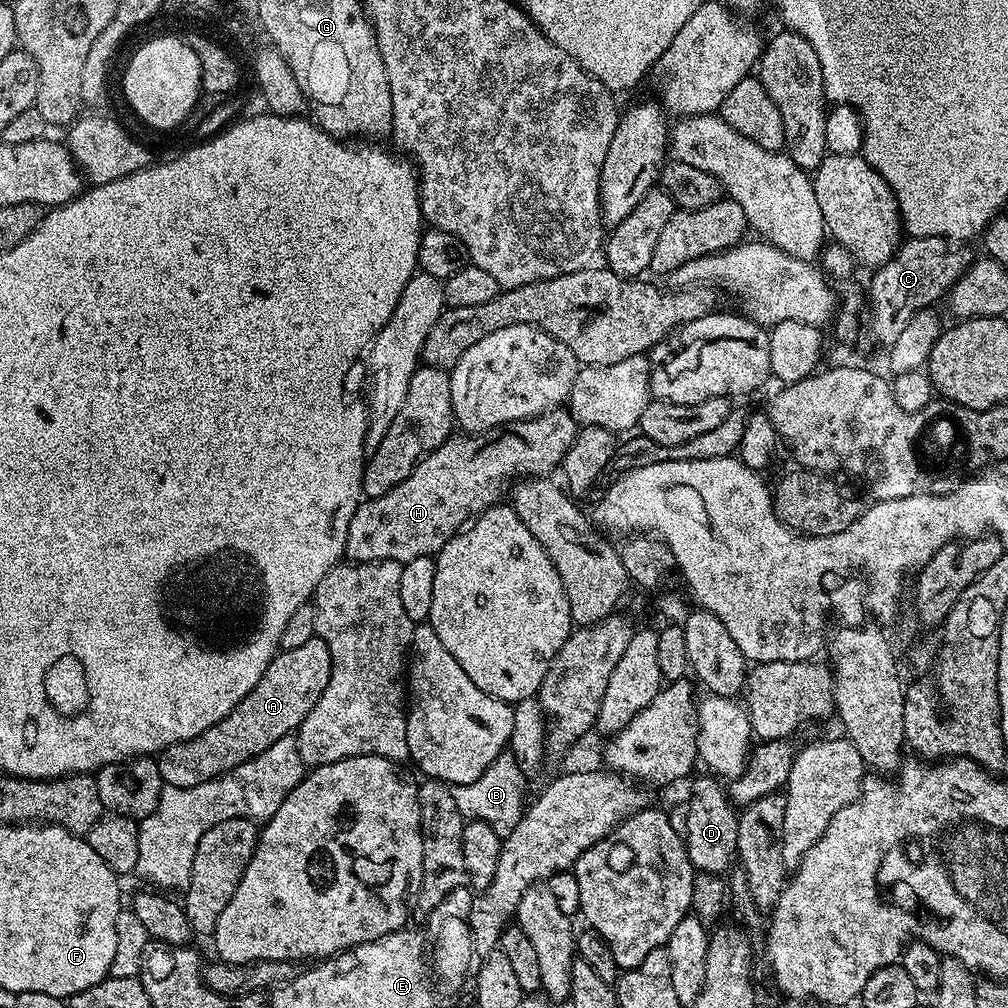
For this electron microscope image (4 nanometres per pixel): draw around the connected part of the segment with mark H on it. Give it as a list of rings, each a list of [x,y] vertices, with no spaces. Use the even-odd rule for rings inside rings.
[[[561,406],[529,420],[502,424],[483,434],[449,436],[446,442],[442,442],[442,446],[419,460],[412,473],[401,484],[394,486],[394,490],[381,496],[361,499],[354,510],[354,518],[350,518],[350,530],[346,534],[344,551],[347,559],[357,564],[365,564],[371,560],[393,560],[404,565],[414,558],[435,557],[469,521],[492,505],[501,503],[503,496],[500,495],[503,494],[504,487],[506,492],[517,478],[544,478],[551,473],[548,472],[551,468],[559,469],[577,431],[578,421],[572,417],[567,407]]]

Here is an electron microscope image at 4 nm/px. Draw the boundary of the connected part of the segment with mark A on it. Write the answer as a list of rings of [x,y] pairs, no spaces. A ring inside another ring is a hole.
[[[314,635],[302,646],[277,652],[270,666],[266,666],[266,674],[262,674],[258,686],[254,686],[254,690],[250,690],[250,694],[246,694],[246,698],[242,698],[242,702],[238,702],[238,706],[234,706],[234,710],[230,710],[230,714],[226,714],[222,722],[214,722],[210,730],[202,730],[202,734],[174,746],[166,746],[160,751],[155,761],[165,785],[170,788],[193,788],[202,782],[210,782],[234,770],[234,766],[242,766],[242,762],[262,754],[262,750],[274,746],[278,738],[292,736],[306,718],[306,714],[314,710],[314,702],[322,698],[322,690],[326,690],[326,682],[330,682],[331,669],[330,650],[318,635]]]

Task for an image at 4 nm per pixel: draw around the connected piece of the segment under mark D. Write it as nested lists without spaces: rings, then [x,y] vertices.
[[[697,775],[691,781],[693,782],[692,793],[686,797],[689,809],[687,811],[687,831],[683,836],[684,844],[688,847],[688,857],[697,873],[724,874],[733,867],[737,859],[738,812],[730,799],[729,789],[727,787],[724,789],[720,785],[723,783],[715,775],[704,775],[708,776],[698,777]]]

